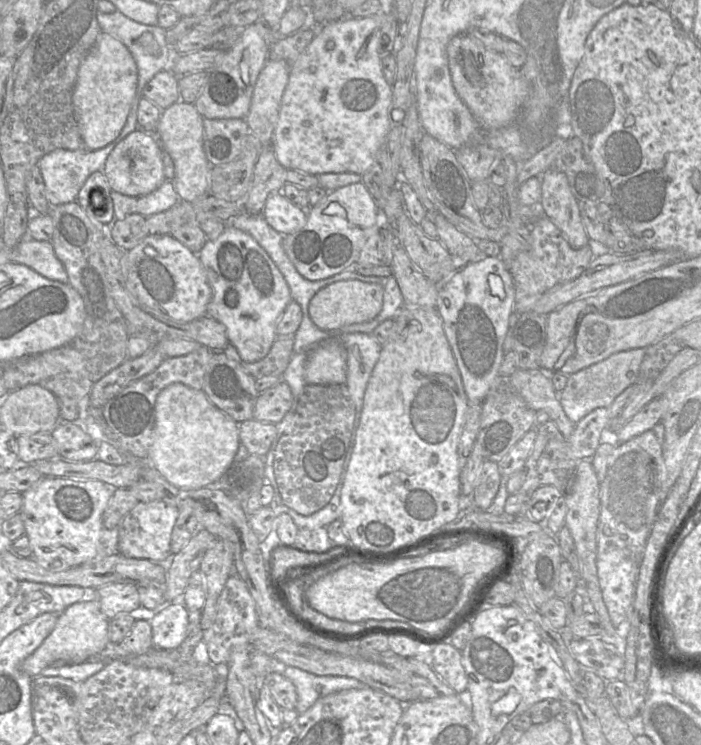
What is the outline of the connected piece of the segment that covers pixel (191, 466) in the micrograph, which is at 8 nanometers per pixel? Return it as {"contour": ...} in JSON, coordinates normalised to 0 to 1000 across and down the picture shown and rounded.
{"contour":[[[244,515],[223,536],[221,589],[211,619],[250,654],[261,658],[294,654],[328,630],[342,597],[340,572],[288,523]]]}

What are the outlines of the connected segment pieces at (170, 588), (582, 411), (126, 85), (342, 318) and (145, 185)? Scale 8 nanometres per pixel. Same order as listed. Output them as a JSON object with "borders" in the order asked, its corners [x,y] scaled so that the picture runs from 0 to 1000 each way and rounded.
{"borders":[[[[285,711],[261,737],[245,745],[240,756],[231,756],[238,760],[234,785],[234,801],[238,809],[262,796],[271,773],[278,766],[284,766],[291,745],[308,730],[310,725],[295,711]]],[[[922,467],[880,472],[857,486],[812,503],[806,521],[797,528],[797,537],[809,560],[822,569],[846,550],[869,546],[880,532],[909,511],[920,474]]],[[[144,43],[113,90],[103,128],[107,160],[123,201],[146,200],[168,184],[181,162],[195,114],[197,93],[183,64],[158,47]]],[[[482,377],[456,388],[442,403],[439,419],[445,432],[464,446],[479,446],[499,435],[535,427],[545,415],[548,389],[544,383],[515,377]]],[[[195,173],[171,189],[153,211],[146,227],[158,254],[181,263],[205,263],[224,255],[237,242],[231,196],[223,181]]]]}

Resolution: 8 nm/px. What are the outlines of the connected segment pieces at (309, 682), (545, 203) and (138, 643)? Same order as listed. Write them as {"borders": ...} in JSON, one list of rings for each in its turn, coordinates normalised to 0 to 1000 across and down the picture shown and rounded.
{"borders":[[[[408,894],[402,905],[422,922],[424,946],[421,953],[427,958],[439,953],[451,940],[461,934],[486,926],[526,922],[506,910],[449,906],[417,894]]],[[[790,226],[775,232],[772,278],[820,334],[840,328],[829,294],[826,272],[819,264],[807,235]]],[[[193,832],[185,850],[171,863],[158,864],[143,883],[146,887],[180,883],[210,877],[217,871],[220,870],[215,839],[210,834]]]]}

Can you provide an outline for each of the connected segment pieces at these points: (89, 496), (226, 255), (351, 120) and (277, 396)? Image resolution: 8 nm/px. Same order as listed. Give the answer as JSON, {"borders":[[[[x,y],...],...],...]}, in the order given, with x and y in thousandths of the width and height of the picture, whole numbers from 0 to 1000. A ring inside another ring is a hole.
{"borders":[[[[63,640],[31,662],[29,690],[46,749],[66,765],[84,768],[168,742],[168,709],[153,710],[146,693],[167,655],[138,644]]],[[[322,303],[310,321],[295,322],[282,345],[302,388],[302,401],[297,408],[294,424],[312,431],[322,439],[327,460],[337,467],[347,485],[362,487],[375,482],[395,452],[395,432],[417,404],[412,384],[404,369],[358,315],[331,303]]],[[[546,15],[515,24],[498,20],[452,34],[455,36],[449,50],[414,89],[411,113],[387,187],[394,213],[409,228],[442,235],[495,231],[516,235],[532,219],[553,179],[553,145],[559,128],[559,117],[546,102],[544,74],[535,66],[535,46],[546,21]]],[[[399,513],[369,529],[362,546],[361,564],[389,570],[401,566],[415,549],[418,537],[411,515]]]]}

